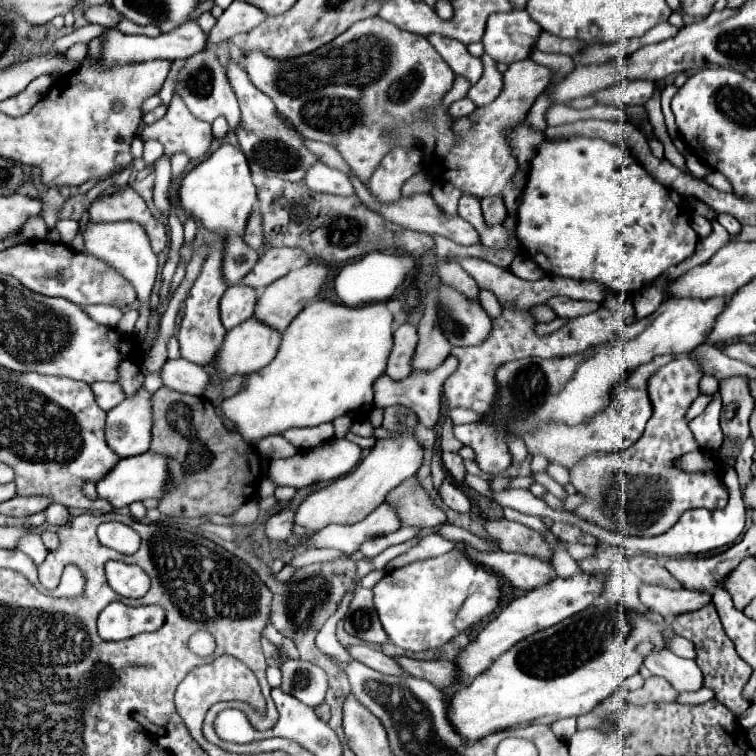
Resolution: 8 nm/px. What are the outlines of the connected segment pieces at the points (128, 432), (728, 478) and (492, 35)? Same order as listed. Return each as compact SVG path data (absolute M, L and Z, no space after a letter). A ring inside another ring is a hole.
M140 388L134 396L108 412L106 442L120 456L148 452L152 440L152 394Z
M726 465L723 468L722 477L730 490L730 502L724 510L706 510L706 508L694 508L682 514L682 518L664 534L656 538L632 538L634 552L646 552L654 556L666 556L666 558L680 558L690 554L704 554L722 546L732 546L746 524L744 504L740 500L738 475L733 467Z
M526 10L492 14L482 38L484 50L496 62L512 64L530 58L542 28L528 16Z

